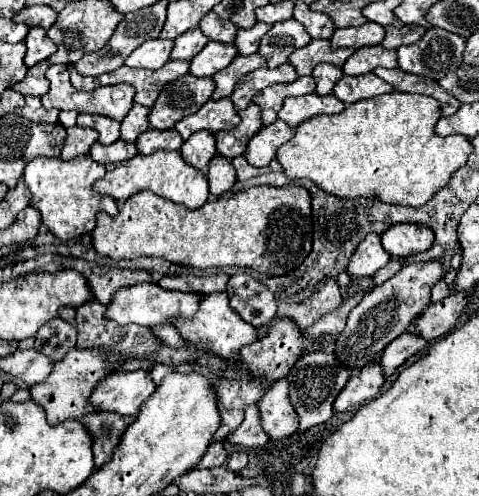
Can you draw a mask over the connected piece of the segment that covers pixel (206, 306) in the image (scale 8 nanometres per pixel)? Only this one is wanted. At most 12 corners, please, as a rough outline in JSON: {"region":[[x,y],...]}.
{"region":[[226,293],[200,297],[194,317],[172,317],[182,339],[230,361],[258,339]]}

